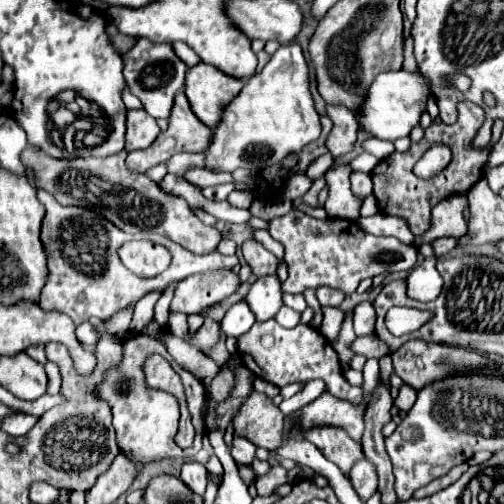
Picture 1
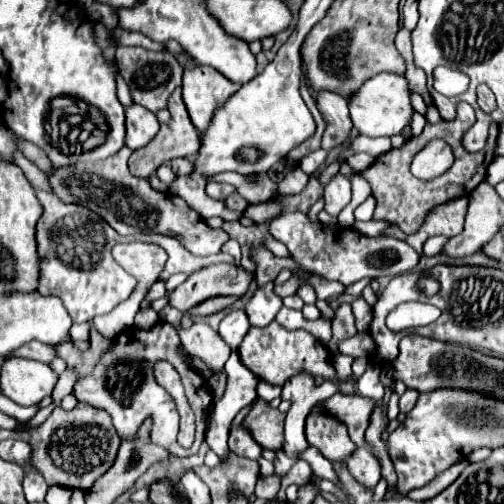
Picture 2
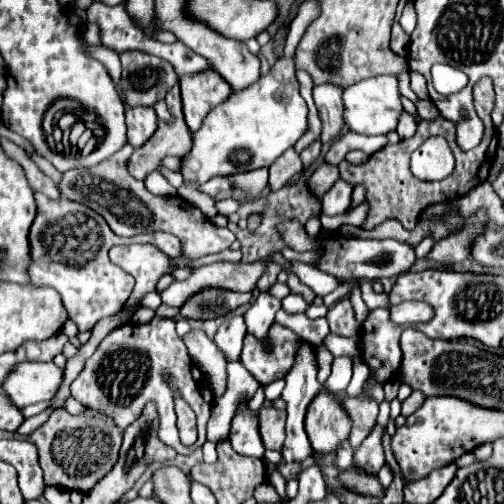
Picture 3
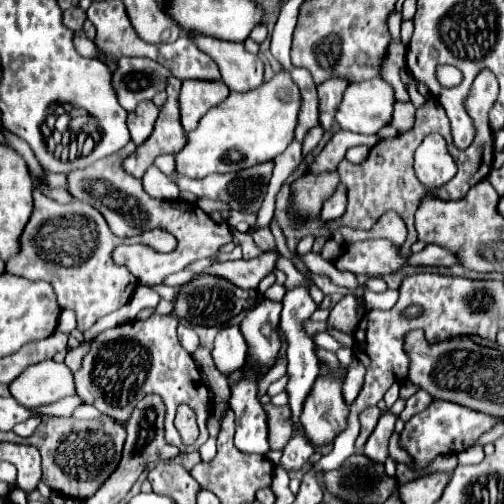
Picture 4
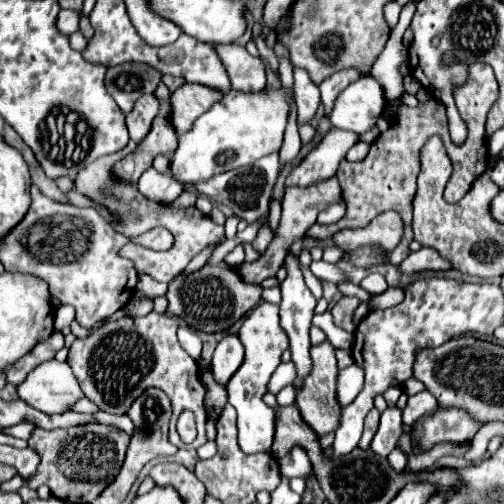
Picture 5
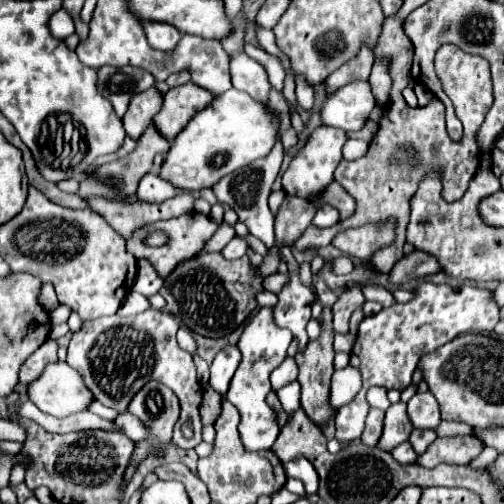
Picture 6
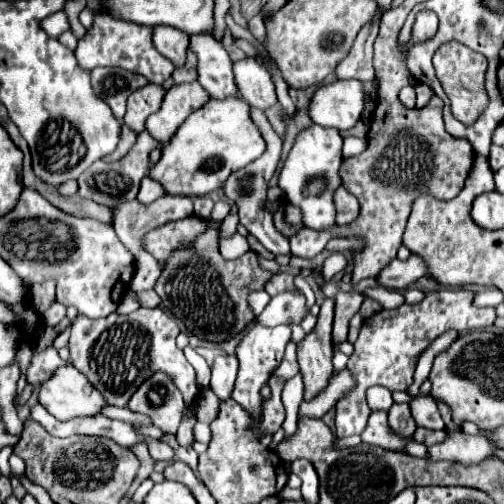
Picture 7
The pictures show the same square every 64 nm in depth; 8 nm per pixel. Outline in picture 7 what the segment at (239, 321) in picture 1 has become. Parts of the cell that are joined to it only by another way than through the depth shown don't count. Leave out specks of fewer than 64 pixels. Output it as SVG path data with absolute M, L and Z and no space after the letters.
M222 354L222 356L218 356L214 360L210 388L220 400L228 400L230 398L232 388L234 388L234 380L236 380L236 372L238 372L236 354Z

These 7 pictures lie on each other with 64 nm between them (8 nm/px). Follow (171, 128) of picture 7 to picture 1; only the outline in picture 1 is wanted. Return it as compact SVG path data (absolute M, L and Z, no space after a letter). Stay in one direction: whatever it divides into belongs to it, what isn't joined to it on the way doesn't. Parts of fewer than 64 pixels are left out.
M200 62L186 72L186 96L194 114L210 128L216 128L228 102L242 90L244 80L220 72L212 64Z

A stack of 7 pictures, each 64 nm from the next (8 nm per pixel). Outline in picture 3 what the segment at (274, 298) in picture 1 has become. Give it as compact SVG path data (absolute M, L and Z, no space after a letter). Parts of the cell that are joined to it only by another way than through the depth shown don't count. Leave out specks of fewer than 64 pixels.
M260 292L260 296L250 304L248 312L244 314L248 332L254 334L256 338L264 340L268 328L274 324L274 316L280 308L282 308L282 304L278 298L270 296L268 292Z

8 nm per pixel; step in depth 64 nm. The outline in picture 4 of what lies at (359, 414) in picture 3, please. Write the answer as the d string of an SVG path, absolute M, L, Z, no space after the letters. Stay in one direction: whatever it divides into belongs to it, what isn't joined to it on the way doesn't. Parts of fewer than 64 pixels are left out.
M376 406L366 408L360 414L360 436L356 438L356 452L360 452L364 448L364 442L368 440L368 436L372 434L372 428L376 426L376 420L380 416L380 410L376 410Z

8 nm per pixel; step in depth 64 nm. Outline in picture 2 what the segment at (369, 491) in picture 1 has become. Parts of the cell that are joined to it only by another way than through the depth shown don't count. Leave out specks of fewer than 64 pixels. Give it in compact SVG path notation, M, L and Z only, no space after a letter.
M358 448L350 458L348 458L348 470L354 476L354 480L364 486L366 490L374 490L374 486L380 480L380 462L378 458L366 448Z

